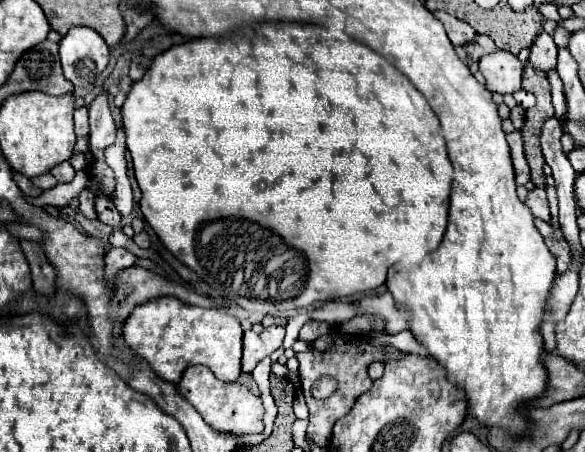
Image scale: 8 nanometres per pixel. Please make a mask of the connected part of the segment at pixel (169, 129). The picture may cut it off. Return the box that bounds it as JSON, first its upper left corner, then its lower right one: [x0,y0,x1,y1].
[121,22,453,314]

